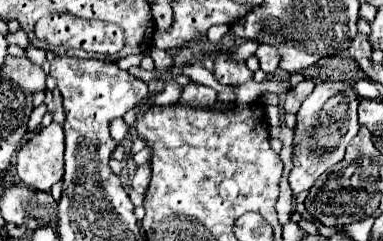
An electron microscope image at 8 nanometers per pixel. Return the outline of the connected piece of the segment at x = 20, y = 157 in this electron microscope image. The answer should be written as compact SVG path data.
M51 122L47 128L41 128L17 154L17 176L21 182L35 190L49 192L51 186L63 178L63 148L65 144L61 124Z

